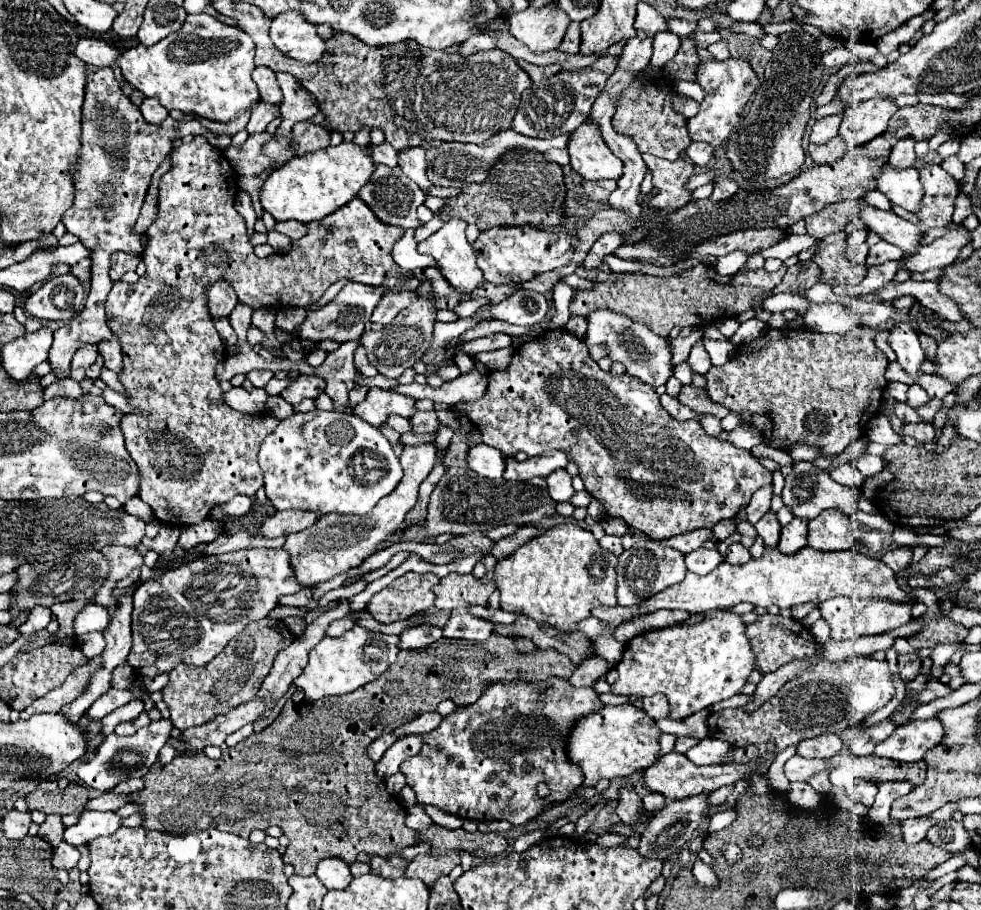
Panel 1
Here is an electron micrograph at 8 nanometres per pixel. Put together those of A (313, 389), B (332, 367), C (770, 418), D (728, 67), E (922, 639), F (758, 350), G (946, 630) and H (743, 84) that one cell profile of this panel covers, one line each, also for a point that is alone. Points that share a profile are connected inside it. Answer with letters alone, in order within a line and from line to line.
A
B
C F
D H
E G

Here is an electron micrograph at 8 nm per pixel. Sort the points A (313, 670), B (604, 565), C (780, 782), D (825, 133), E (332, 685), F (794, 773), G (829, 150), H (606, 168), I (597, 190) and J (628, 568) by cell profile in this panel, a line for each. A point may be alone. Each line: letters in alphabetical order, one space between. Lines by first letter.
A E
B
C
D
F
G
H
I
J

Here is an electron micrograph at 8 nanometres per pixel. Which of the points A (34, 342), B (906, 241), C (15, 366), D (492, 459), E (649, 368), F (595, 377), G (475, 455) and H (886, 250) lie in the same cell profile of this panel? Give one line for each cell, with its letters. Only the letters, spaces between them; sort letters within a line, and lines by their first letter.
A C
B
D G
E
F
H

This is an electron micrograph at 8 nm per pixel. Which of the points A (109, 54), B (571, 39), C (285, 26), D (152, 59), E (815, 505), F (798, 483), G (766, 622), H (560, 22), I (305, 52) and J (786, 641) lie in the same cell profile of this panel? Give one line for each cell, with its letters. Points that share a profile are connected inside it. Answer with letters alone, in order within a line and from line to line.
A
B
C I
D
E F
G J
H

